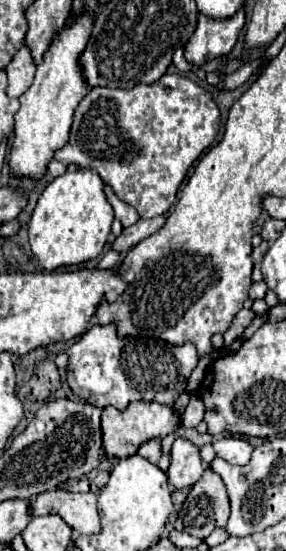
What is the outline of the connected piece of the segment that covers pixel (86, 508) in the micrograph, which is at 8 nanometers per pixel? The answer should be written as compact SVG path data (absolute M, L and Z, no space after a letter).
M64 489L46 491L30 499L28 513L30 517L58 513L74 529L74 533L92 535L100 531L96 493L70 493Z

